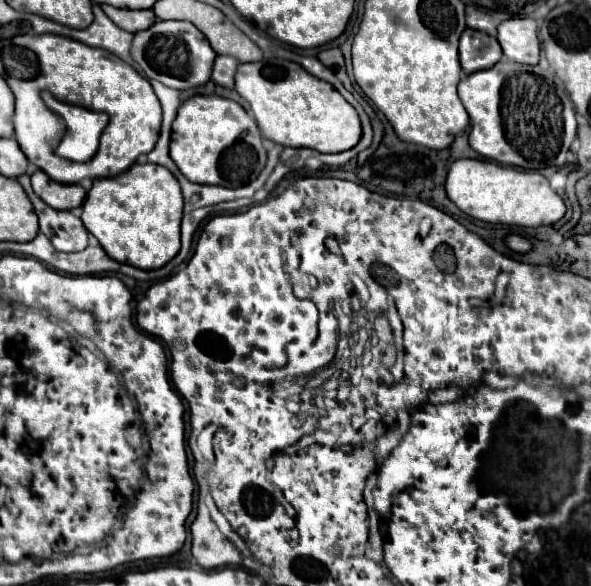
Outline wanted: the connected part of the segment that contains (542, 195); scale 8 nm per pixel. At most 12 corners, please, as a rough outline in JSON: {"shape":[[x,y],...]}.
{"shape":[[460,158],[448,198],[510,226],[558,222],[564,200],[536,170]]}

